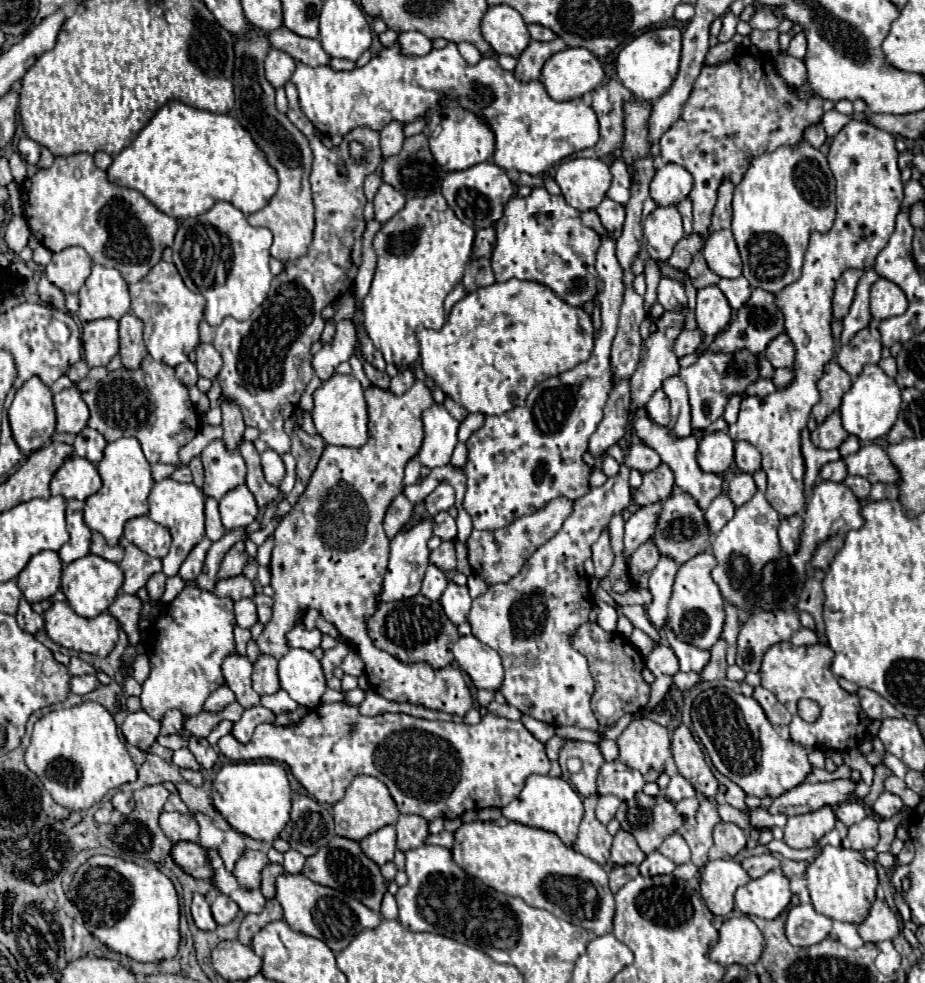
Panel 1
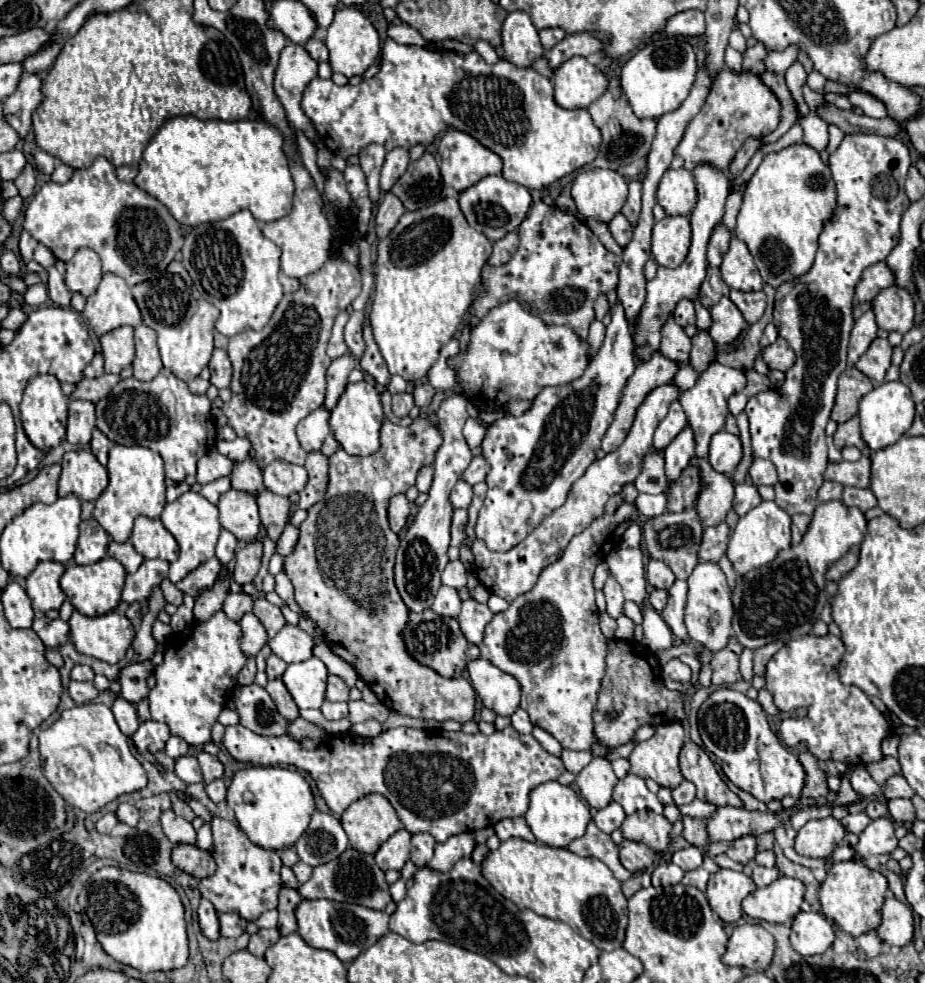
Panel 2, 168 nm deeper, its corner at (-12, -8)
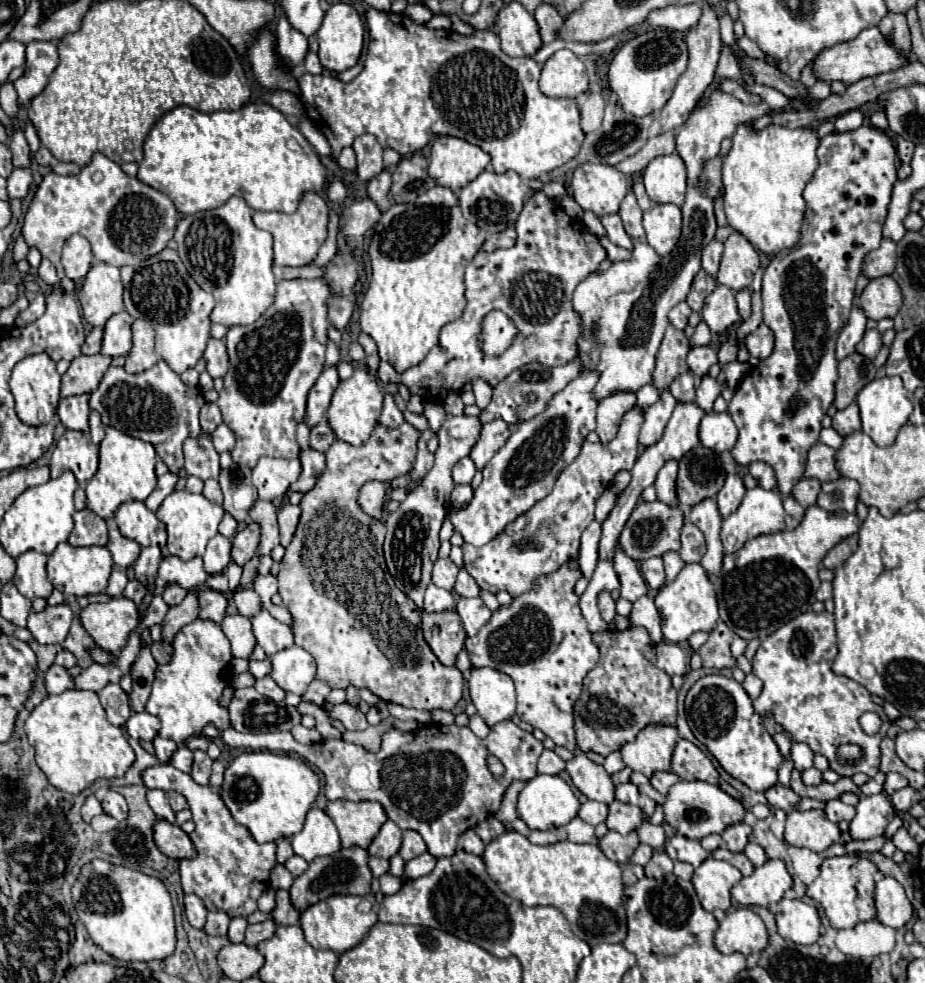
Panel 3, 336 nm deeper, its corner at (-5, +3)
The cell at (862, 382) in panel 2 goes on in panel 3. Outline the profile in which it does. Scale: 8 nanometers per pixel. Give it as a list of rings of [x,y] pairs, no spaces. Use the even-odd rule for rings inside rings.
[[[853,353],[839,361],[839,379],[835,383],[835,399],[833,405],[837,409],[845,409],[849,403],[855,401],[861,387],[865,387],[869,381],[877,377],[877,369],[873,367],[873,361]]]

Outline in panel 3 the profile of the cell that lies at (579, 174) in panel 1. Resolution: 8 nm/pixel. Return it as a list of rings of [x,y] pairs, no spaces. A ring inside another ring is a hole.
[[[583,163],[571,177],[573,199],[597,217],[617,213],[629,189],[629,179],[611,165]]]

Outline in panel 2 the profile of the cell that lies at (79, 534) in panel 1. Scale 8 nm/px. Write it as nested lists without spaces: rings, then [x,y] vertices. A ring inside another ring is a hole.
[[[92,518],[80,524],[80,538],[74,554],[76,564],[96,564],[106,556],[108,550],[108,534],[106,530]]]

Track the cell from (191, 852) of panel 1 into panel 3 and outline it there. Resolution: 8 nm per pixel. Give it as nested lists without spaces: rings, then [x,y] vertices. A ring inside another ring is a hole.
[[[157,821],[153,827],[153,833],[155,833],[155,843],[159,851],[165,853],[167,857],[179,861],[179,859],[193,859],[197,855],[193,841],[181,827],[171,825],[167,821]]]

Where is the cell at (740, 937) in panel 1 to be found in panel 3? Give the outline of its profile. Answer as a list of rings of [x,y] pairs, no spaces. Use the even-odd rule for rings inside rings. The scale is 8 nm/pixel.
[[[737,909],[727,913],[715,931],[715,947],[725,955],[759,953],[767,947],[765,923],[751,909]]]

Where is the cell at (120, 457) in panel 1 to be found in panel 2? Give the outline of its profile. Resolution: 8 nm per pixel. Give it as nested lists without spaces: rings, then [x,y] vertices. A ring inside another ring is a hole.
[[[120,446],[110,450],[108,458],[108,486],[96,500],[94,518],[116,542],[126,542],[132,532],[132,522],[136,516],[158,518],[166,506],[164,498],[164,466],[158,452],[144,446]]]

